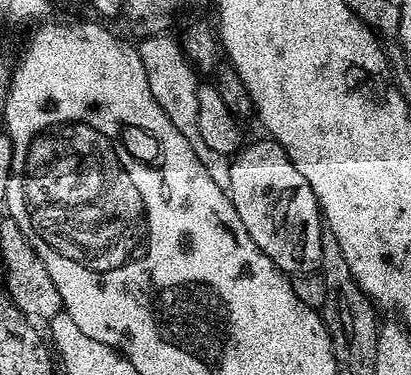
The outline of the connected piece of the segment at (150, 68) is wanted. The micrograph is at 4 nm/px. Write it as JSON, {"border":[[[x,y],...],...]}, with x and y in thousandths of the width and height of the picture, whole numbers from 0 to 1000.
{"border":[[[387,85],[343,104],[345,123],[333,125],[341,160],[350,171],[350,192],[360,203],[360,235],[399,288],[399,309],[428,331],[428,341],[460,379],[479,381],[482,365],[482,232],[484,211],[477,213],[477,189],[443,139],[443,125],[431,109],[411,101],[411,88]]]}

